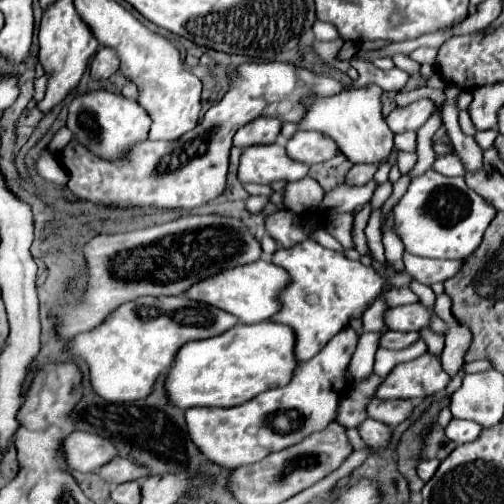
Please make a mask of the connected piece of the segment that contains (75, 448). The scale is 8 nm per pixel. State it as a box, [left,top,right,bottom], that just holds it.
[63,431,117,471]

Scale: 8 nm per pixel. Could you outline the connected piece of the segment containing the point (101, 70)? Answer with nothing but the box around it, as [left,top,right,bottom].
[91,49,119,79]

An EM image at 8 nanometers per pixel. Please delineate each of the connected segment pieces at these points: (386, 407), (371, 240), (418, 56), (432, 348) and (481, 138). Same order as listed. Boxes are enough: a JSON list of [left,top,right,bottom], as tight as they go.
[[367,397,415,427],[365,207,385,265],[410,47,438,65],[419,329,445,357],[475,129,497,151]]

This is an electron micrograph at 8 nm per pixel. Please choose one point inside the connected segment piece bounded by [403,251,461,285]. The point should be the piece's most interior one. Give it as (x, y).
(428, 271)

